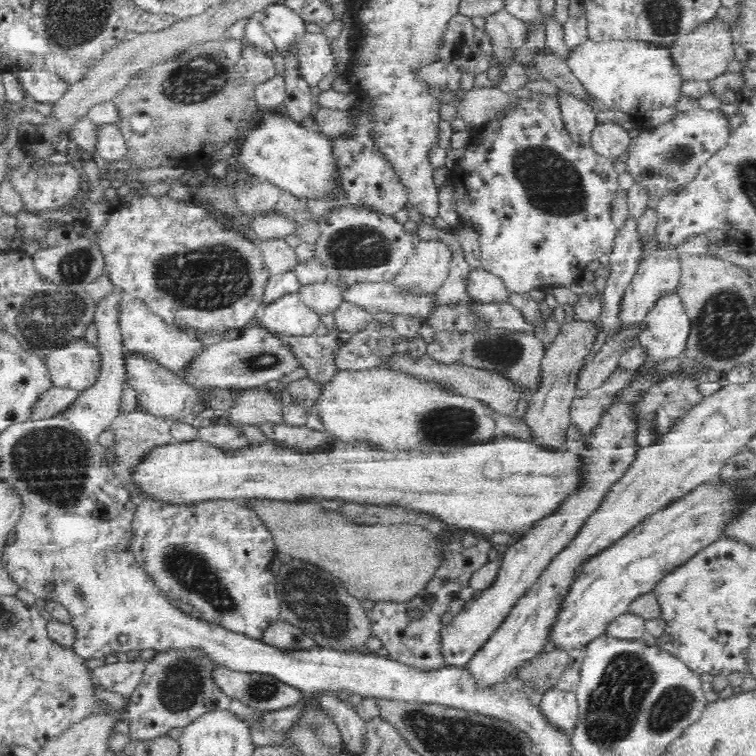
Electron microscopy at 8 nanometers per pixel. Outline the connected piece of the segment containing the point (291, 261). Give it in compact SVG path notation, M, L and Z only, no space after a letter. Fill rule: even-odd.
M284 239L256 241L261 248L265 267L271 275L286 274L292 272L300 262L296 252Z

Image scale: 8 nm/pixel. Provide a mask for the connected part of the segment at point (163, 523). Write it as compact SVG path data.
M143 497L142 503L137 506L135 515L133 516L133 538L131 541L131 552L135 555L137 565L156 582L156 586L161 590L170 601L182 600L186 604L192 604L194 608L198 608L200 619L208 620L214 625L222 626L226 630L234 631L238 634L245 634L247 637L261 639L266 629L280 618L280 600L275 591L275 577L269 571L272 560L276 556L275 541L272 532L264 524L264 521L254 508L248 505L245 499L206 499L205 501L191 503L170 503L164 502L162 499L154 499L152 497Z

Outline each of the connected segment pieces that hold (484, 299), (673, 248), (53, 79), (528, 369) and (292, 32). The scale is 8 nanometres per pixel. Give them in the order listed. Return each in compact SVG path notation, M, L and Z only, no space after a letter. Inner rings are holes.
M482 266L470 269L465 278L465 291L472 301L479 303L501 303L509 298L503 280Z
M654 243L649 247L649 253L638 263L636 272L628 288L624 291L618 311L618 318L622 323L642 323L648 312L654 309L656 302L662 296L677 293L680 286L680 276L682 276L680 262L680 252L678 252L677 245Z
M20 70L20 85L26 95L33 97L38 103L58 103L70 86L48 71Z
M480 325L465 331L434 330L434 338L427 345L427 355L439 364L461 364L469 368L489 370L507 378L513 388L520 388L522 392L513 416L524 418L531 391L539 384L541 360L546 352L541 339L535 331L513 331L488 325Z
M283 3L268 6L266 10L254 15L272 37L277 53L286 58L287 46L292 41L300 40L305 31L305 20Z

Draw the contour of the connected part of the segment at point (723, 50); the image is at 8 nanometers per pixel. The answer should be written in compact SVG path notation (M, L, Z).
M716 17L708 22L701 22L695 31L683 34L670 46L673 60L681 68L685 81L708 80L712 81L721 74L726 73L728 64L736 58L736 46L730 33L730 26Z

